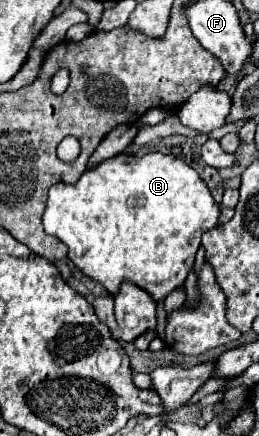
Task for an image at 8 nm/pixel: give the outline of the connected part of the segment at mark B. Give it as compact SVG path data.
M149 153L145 157L115 155L95 169L85 171L75 185L53 185L43 213L43 227L49 235L57 235L67 245L67 257L75 267L101 283L107 293L117 295L123 281L129 281L145 289L151 299L159 303L171 291L185 285L201 245L201 235L219 225L219 213L221 207L215 203L205 181L179 157L165 153Z

